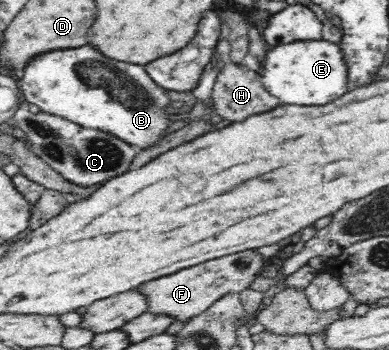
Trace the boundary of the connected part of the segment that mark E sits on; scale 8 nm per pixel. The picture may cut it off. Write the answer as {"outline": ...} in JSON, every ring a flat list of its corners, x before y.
{"outline":[[324,39,283,44,268,48,263,62,261,81,266,90,280,103,300,106,322,106,346,94,348,76,343,62,342,49]]}

